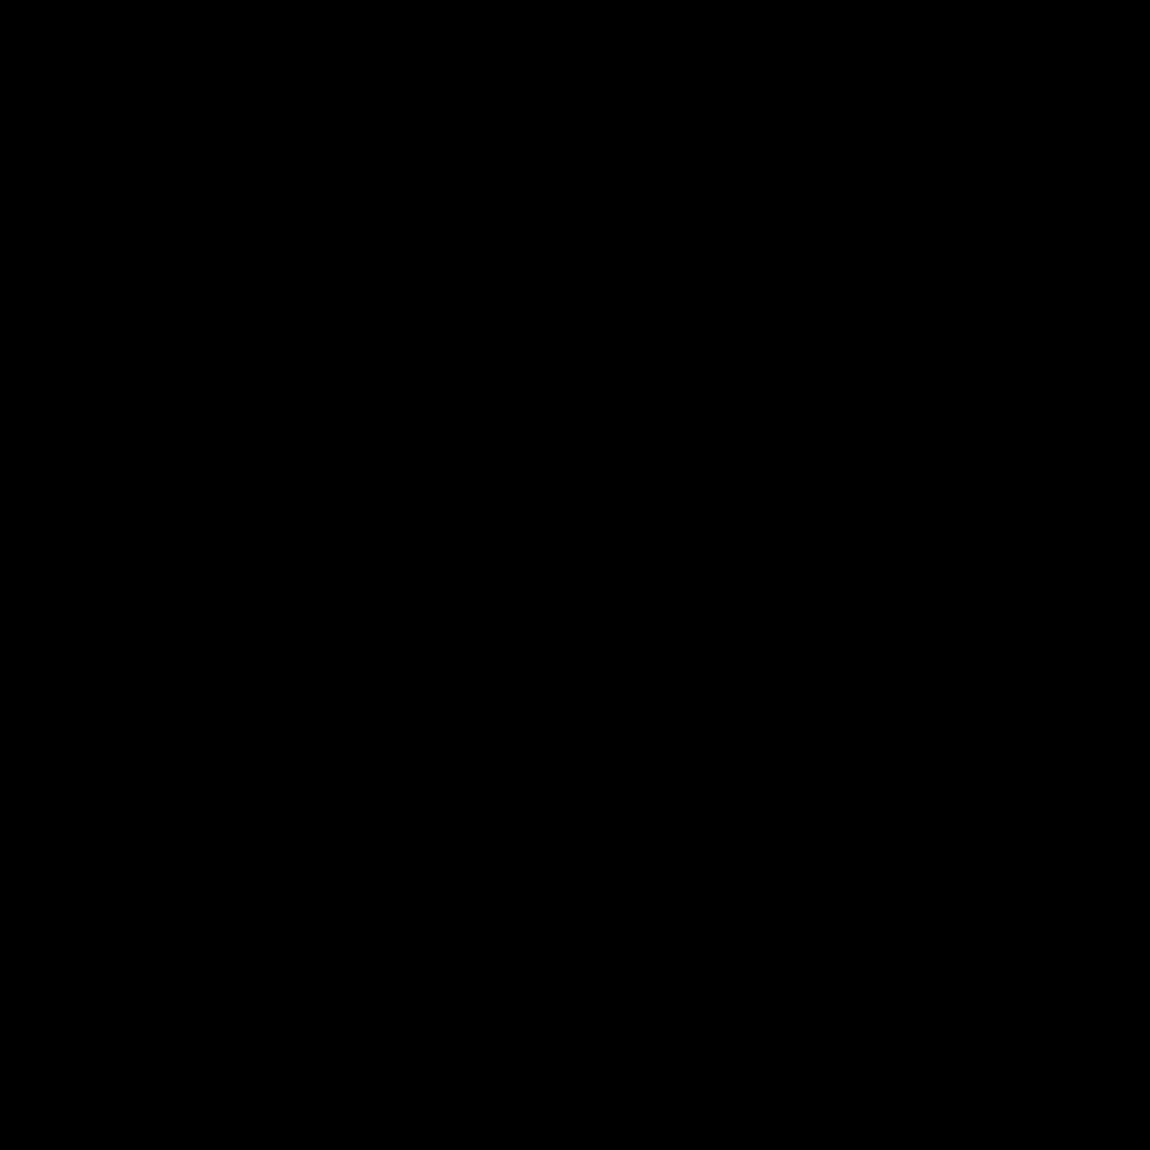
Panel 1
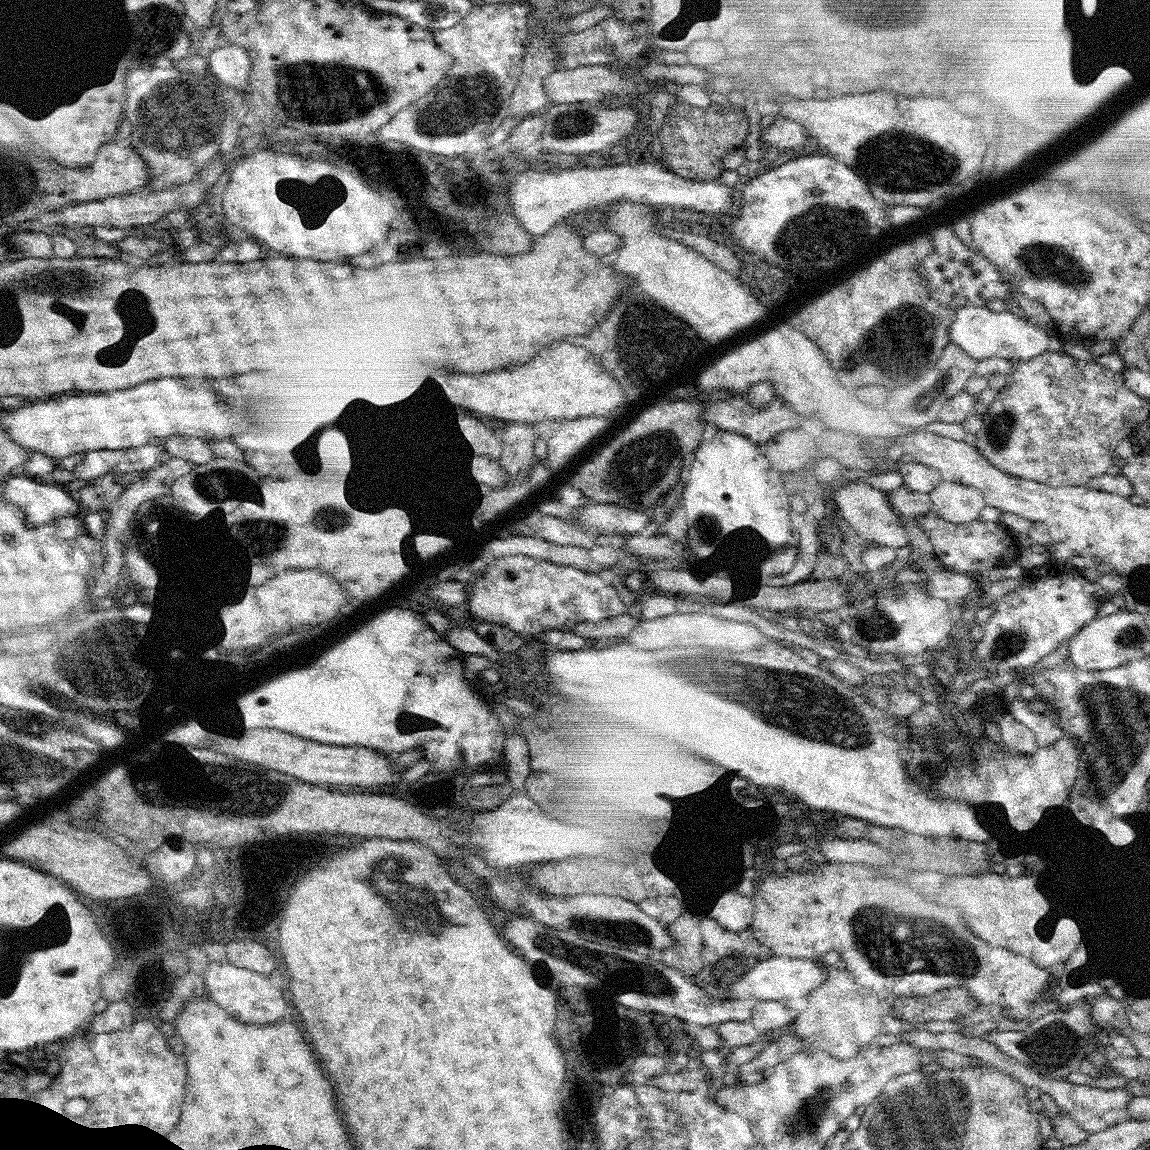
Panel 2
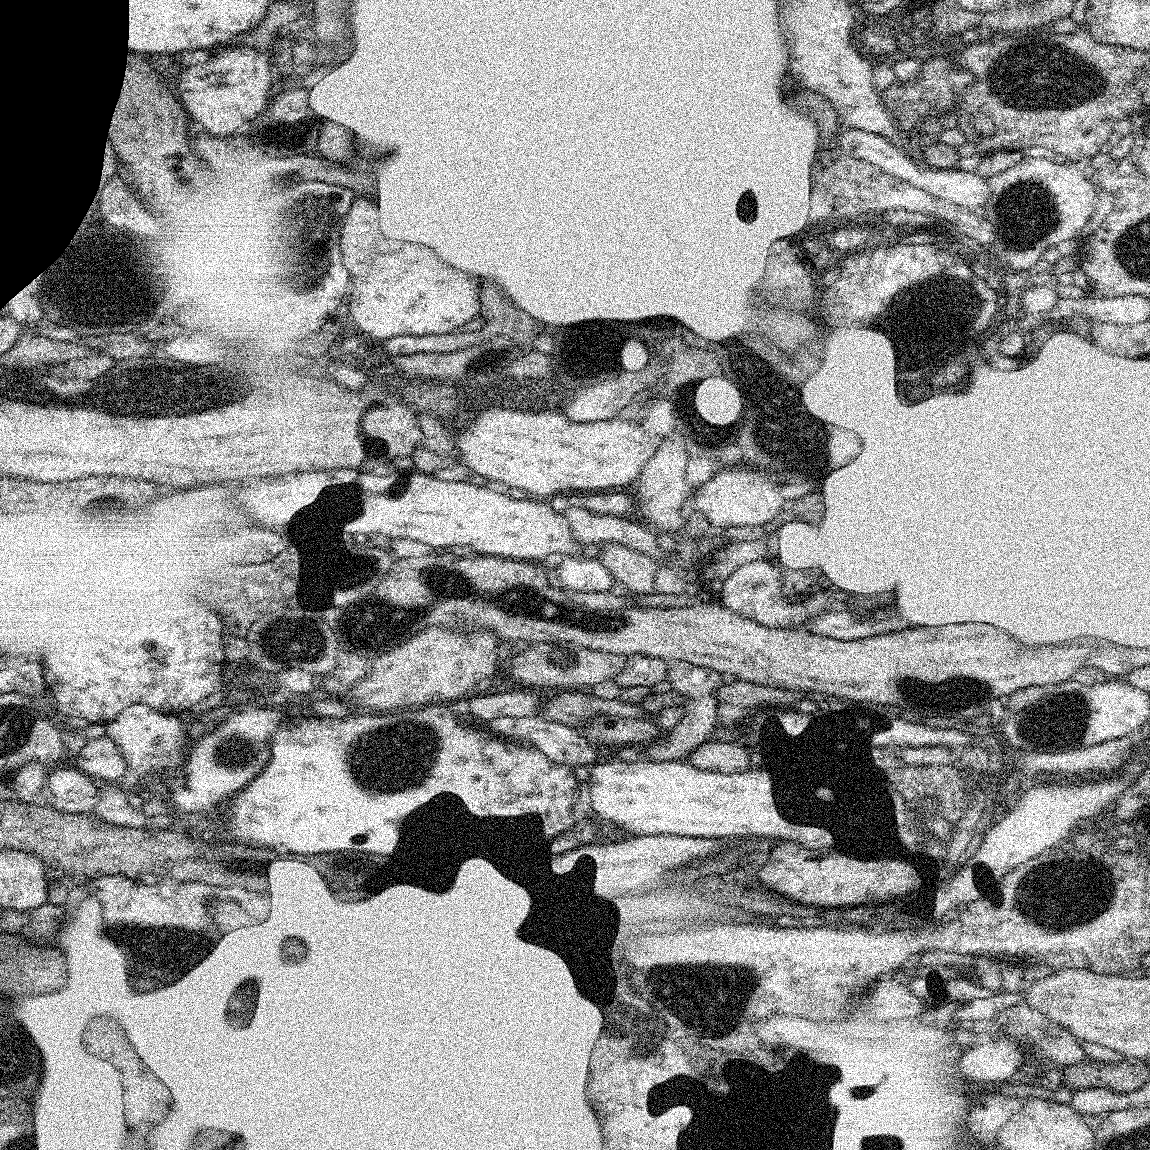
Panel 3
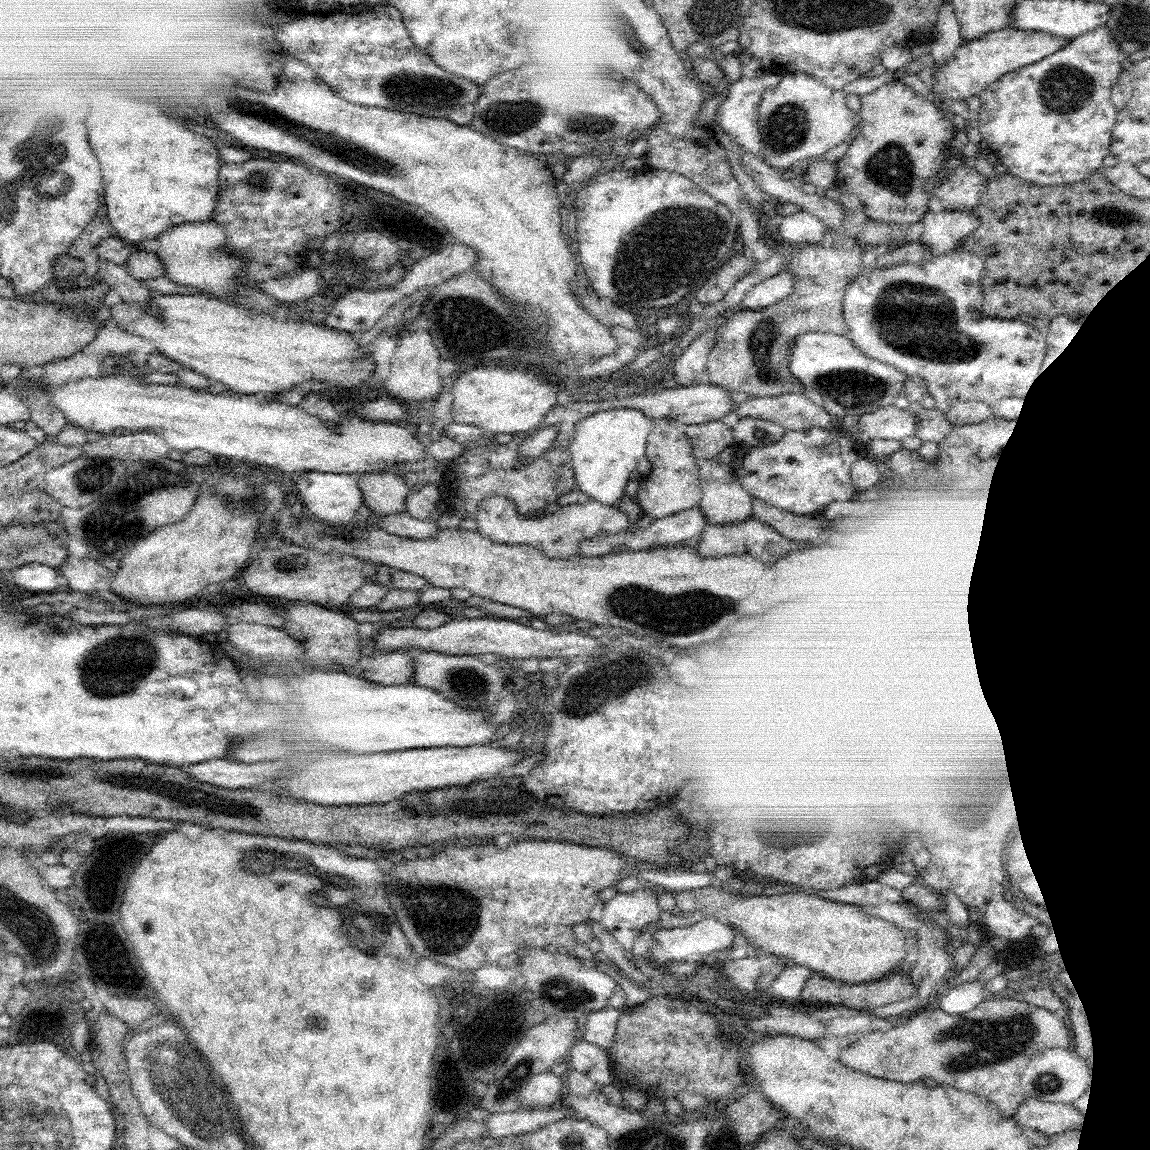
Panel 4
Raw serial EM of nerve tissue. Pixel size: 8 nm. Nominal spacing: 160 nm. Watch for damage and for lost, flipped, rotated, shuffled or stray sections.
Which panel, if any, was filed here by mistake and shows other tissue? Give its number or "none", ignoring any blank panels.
none

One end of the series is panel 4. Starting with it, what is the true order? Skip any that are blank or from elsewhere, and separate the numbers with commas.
4, 3, 2

